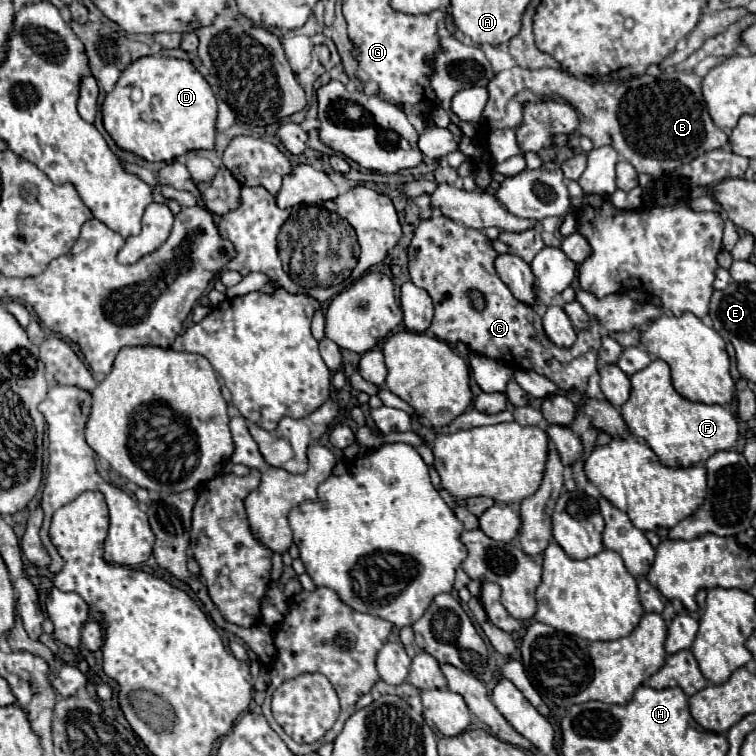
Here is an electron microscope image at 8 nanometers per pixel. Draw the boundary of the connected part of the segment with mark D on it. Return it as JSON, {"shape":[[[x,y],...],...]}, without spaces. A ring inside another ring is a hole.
{"shape":[[[141,57],[133,61],[119,77],[115,89],[107,93],[103,101],[103,125],[115,143],[147,161],[173,161],[187,151],[213,149],[215,145],[215,121],[217,121],[217,99],[211,93],[209,83],[201,77],[195,65],[187,59],[171,57]],[[135,89],[141,93],[141,99],[133,99]]]}

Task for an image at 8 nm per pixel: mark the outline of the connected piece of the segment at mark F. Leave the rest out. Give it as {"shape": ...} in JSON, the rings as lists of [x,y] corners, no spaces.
{"shape":[[[661,359],[649,363],[649,367],[637,371],[631,377],[631,397],[621,407],[621,417],[623,417],[625,425],[629,427],[631,435],[643,439],[651,447],[651,451],[661,459],[661,465],[665,465],[665,467],[691,467],[697,463],[705,463],[715,451],[731,449],[737,441],[737,421],[731,415],[731,411],[721,405],[693,403],[693,401],[681,397],[671,385],[669,365]]]}

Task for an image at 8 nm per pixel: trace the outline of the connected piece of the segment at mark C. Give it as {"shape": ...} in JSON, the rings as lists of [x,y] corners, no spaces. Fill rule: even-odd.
{"shape":[[[431,217],[431,219],[421,221],[421,225],[415,229],[413,241],[409,245],[409,275],[411,275],[411,281],[417,287],[425,289],[429,293],[429,297],[433,299],[435,315],[433,315],[433,321],[429,327],[431,333],[437,335],[437,339],[447,341],[447,343],[463,341],[475,353],[485,355],[489,359],[501,359],[511,369],[519,369],[519,367],[525,371],[533,369],[535,373],[551,379],[563,391],[585,393],[589,377],[597,371],[597,351],[601,347],[599,323],[593,319],[591,329],[581,331],[577,335],[577,341],[573,343],[573,347],[569,347],[569,349],[555,347],[545,335],[541,323],[542,318],[537,310],[531,305],[518,301],[509,291],[509,287],[499,279],[495,265],[493,265],[495,257],[497,257],[497,253],[489,247],[489,239],[477,229],[463,227],[461,223],[447,219],[447,217]],[[469,289],[479,289],[485,295],[485,309],[483,311],[477,311],[471,305],[469,297],[467,297]]]}

